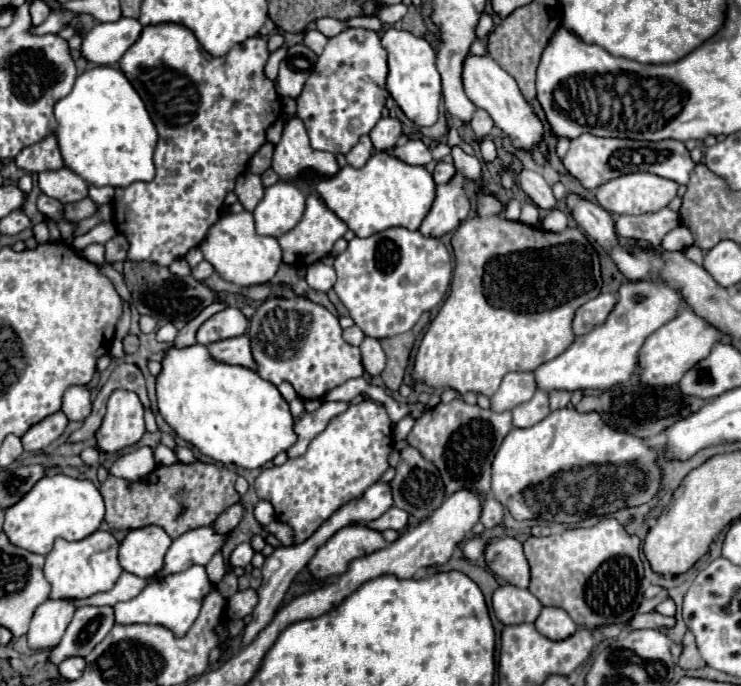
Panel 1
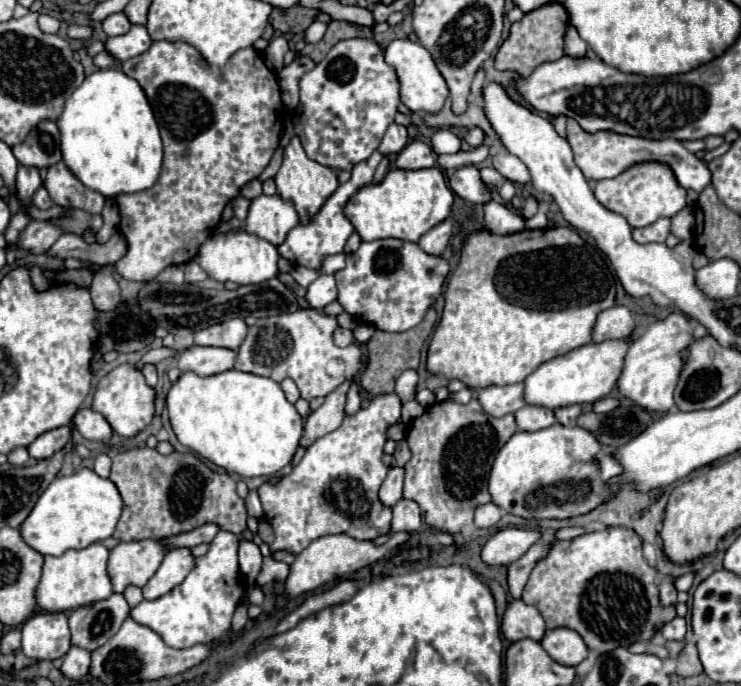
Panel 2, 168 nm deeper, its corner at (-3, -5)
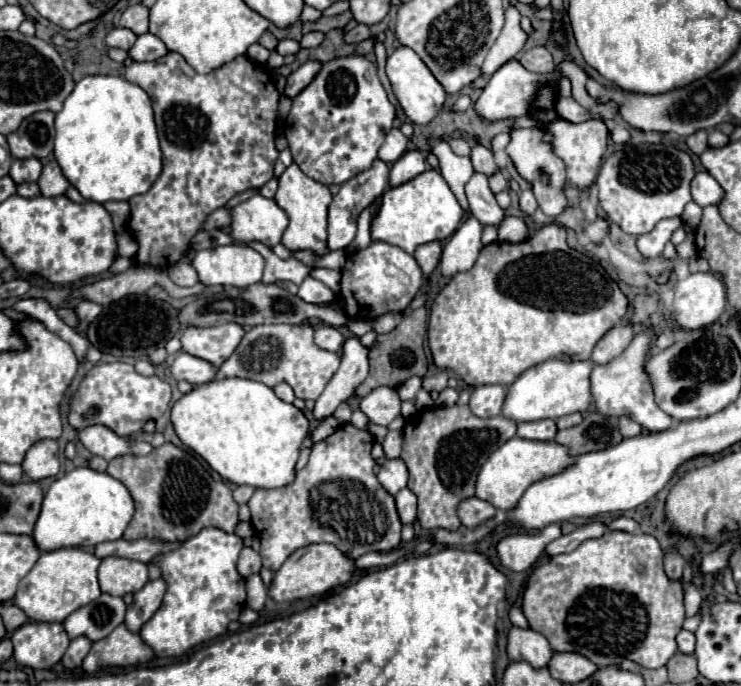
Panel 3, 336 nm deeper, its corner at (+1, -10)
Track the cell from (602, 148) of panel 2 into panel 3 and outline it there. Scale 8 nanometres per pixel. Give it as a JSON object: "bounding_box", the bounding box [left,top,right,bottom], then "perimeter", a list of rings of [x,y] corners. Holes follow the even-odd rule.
{"bounding_box":[691,172,723,208],"perimeter":[[[697,172],[691,182],[691,194],[693,200],[703,208],[709,204],[719,204],[723,198],[723,188],[709,172]]]}

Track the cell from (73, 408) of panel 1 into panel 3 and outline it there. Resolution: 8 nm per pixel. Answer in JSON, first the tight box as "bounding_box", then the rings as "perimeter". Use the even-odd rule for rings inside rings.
{"bounding_box":[79,426,153,460],"perimeter":[[[87,426],[85,430],[79,430],[79,440],[81,444],[95,456],[101,456],[105,460],[113,460],[121,454],[137,454],[137,456],[145,456],[153,450],[151,444],[147,442],[139,442],[139,444],[129,444],[125,438],[117,436],[113,430],[109,430],[107,426]]]}

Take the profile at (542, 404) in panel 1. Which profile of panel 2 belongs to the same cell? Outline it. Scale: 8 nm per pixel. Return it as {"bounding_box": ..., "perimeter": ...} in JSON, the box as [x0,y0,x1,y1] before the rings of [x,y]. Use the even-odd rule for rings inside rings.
{"bounding_box":[517,405,557,431],"perimeter":[[[525,405],[517,413],[517,425],[521,431],[539,431],[557,423],[555,413],[551,409],[537,409],[535,405]]]}

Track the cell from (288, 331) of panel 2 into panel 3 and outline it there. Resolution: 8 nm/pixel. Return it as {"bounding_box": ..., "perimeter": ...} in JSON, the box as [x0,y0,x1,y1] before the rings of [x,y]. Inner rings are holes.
{"bounding_box":[217,324,341,400],"perimeter":[[[269,324],[253,326],[237,346],[237,350],[217,368],[217,378],[249,378],[275,388],[279,382],[287,382],[295,396],[301,400],[317,400],[325,384],[337,372],[341,362],[339,354],[331,354],[319,348],[313,340],[315,330],[311,324]]]}

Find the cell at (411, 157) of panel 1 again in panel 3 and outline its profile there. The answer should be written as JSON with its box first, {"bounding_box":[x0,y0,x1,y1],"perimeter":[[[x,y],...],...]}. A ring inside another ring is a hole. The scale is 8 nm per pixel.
{"bounding_box":[389,150,427,186],"perimeter":[[[409,150],[405,152],[393,166],[391,166],[391,174],[389,174],[389,184],[391,186],[399,186],[415,176],[419,176],[421,172],[427,170],[427,158],[423,152],[419,150]]]}

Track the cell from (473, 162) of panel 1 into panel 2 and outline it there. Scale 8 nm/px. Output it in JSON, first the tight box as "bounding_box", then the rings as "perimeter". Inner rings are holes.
{"bounding_box":[483,201,525,235],"perimeter":[[[489,201],[483,211],[485,211],[485,229],[495,235],[511,235],[525,229],[523,217],[513,215],[505,205]]]}

